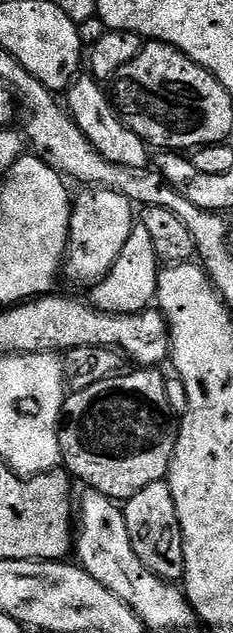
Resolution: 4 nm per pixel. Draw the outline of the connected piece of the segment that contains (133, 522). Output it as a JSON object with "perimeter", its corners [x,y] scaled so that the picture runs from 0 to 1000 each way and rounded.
{"perimeter":[[[712,758],[639,763],[639,769],[558,785],[536,795],[536,815],[588,883],[605,883],[639,902],[700,916],[764,919],[785,908],[785,840],[760,820],[760,801],[742,795],[742,776],[725,776]]]}

